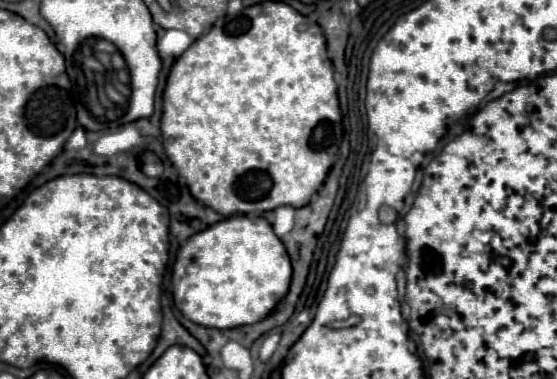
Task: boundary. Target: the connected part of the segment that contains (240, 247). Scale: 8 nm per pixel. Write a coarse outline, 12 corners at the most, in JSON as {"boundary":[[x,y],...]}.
{"boundary":[[264,217],[192,235],[172,267],[186,319],[232,329],[288,293]]}

